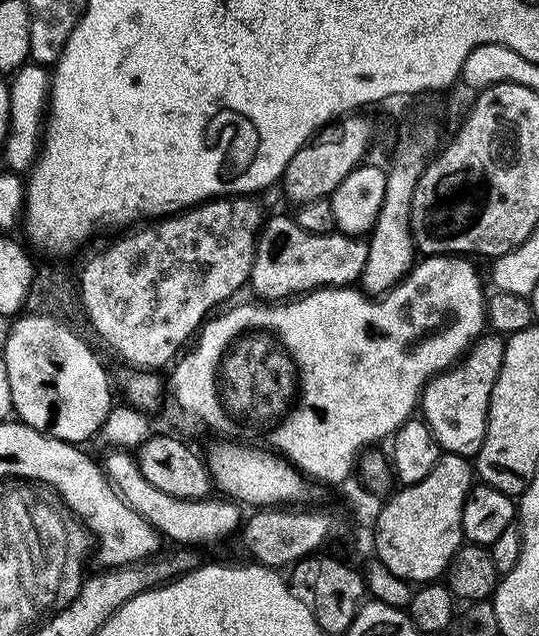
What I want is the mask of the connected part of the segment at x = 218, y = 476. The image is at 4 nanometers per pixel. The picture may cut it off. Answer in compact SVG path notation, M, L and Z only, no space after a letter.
M245 444L246 446L216 446L206 454L215 485L225 497L252 506L292 506L304 502L308 496L308 484L303 472L275 451Z

